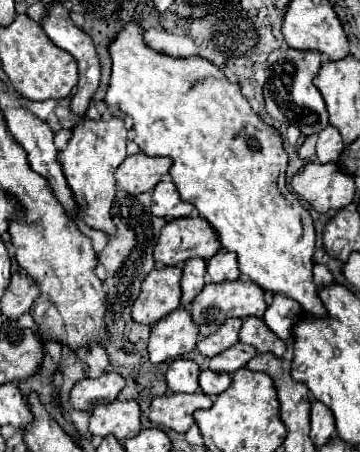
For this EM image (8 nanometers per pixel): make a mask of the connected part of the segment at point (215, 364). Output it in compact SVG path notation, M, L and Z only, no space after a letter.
M237 342L229 350L225 350L223 354L217 354L215 358L211 358L209 368L215 372L229 372L231 374L231 372L243 368L255 356L257 356L257 350L253 346Z

